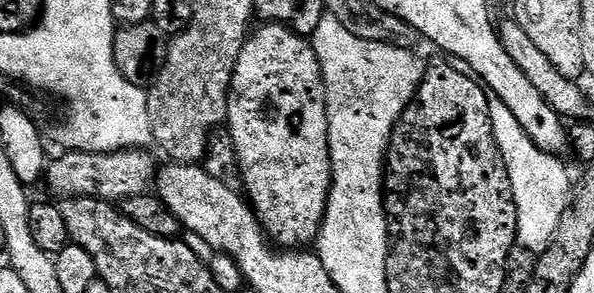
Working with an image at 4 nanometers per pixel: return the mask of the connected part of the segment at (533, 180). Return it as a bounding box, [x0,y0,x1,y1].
[495,122,572,255]

